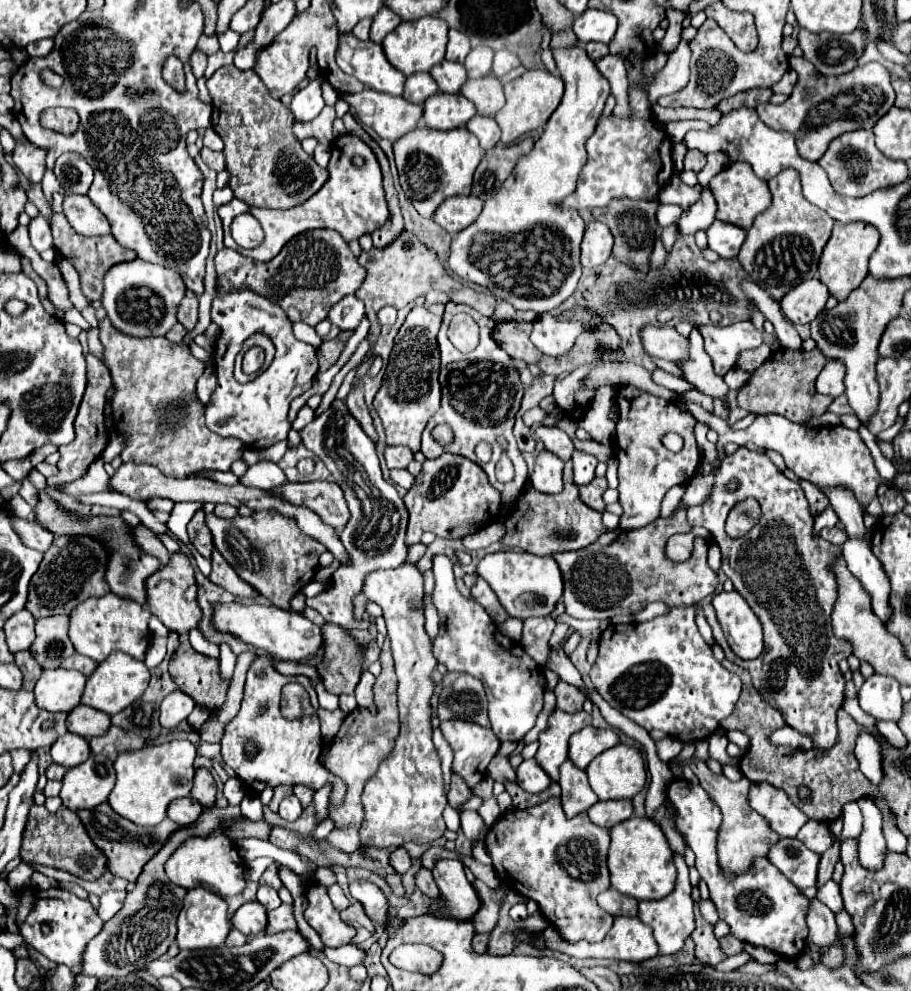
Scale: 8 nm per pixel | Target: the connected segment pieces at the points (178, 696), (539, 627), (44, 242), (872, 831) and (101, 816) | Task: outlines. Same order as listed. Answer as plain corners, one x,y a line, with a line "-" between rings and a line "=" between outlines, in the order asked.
174,690
168,694
160,706
160,726
164,730
176,730
182,720
186,720
194,710
194,700
188,698
184,692
=
550,616
524,620
524,634
520,644
526,650
526,654
540,666
546,666
552,654
552,646
550,646
552,630
554,630
554,620
=
38,214
36,218
32,218
30,226
30,240
32,240
32,246
38,250
38,252
44,252
48,248
52,248
52,234
50,234
50,224
48,220
=
860,798
858,806
864,812
864,830
860,834
860,844
858,844
860,864
868,870
878,870
882,868
886,852
886,842
882,836
882,814
874,806
872,798
=
108,802
92,808
92,810
80,810
78,816
82,818
82,824
86,826
92,842
108,856
108,870
114,874
114,876
120,876
120,878
126,878
130,882
134,882
140,872
142,872
142,866
162,848
162,844
166,842
166,838
178,830
178,824
170,822
168,818
162,820
158,826
152,826
152,828
142,828
142,826
136,826
134,822
122,818
120,814
116,814

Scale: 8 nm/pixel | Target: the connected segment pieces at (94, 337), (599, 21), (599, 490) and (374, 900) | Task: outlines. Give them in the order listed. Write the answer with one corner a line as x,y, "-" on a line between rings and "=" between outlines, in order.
90,328
90,330
86,330
86,334
88,334
88,350
90,350
90,354
102,358
102,344
98,340
98,328
=
588,8
584,14
574,18
574,34
578,42
604,42
610,44
610,40
616,34
616,18
610,12
=
594,478
590,484
582,486
580,488
580,498
594,510
598,512
604,512
604,500
602,500
602,494
604,490
608,488
608,482
606,478
=
354,882
350,884
350,894
352,898
356,898
358,902
362,902
366,914
378,922
386,922
386,908
388,908
388,902
382,894
382,890
372,884
372,882

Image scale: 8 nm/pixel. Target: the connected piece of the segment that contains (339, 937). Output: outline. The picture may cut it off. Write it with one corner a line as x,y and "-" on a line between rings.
310,886
306,890
308,896
308,908
304,912
306,922
320,934
324,946
328,948
338,948
344,944
350,944
352,938
356,936
354,926
346,924
338,910
332,906
326,888
322,886

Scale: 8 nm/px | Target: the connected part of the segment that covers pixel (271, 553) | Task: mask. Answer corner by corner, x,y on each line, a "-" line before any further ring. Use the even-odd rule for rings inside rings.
254,512
252,516
236,518
218,518
208,514
206,524
214,536
214,546
238,576
282,610
288,610
290,598
314,578
318,558
326,552
318,540
304,536
292,518
284,518
276,512

